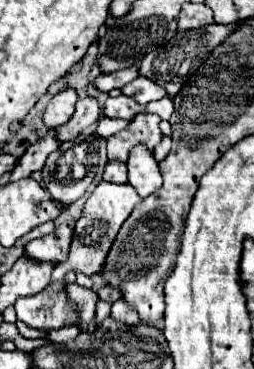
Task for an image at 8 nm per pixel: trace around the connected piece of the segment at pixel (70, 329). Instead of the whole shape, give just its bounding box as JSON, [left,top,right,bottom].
[45,325,81,343]

